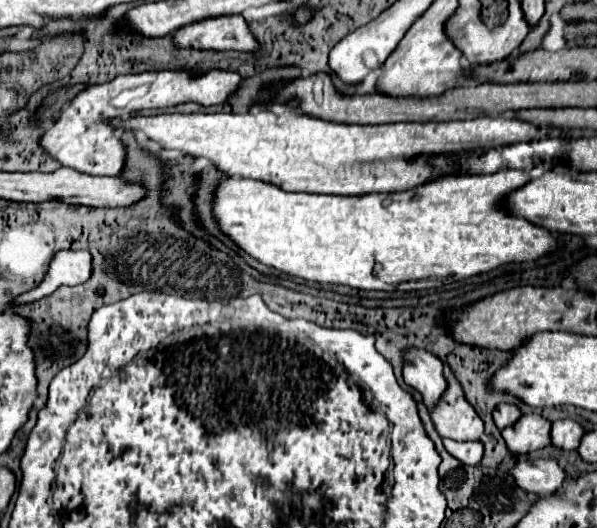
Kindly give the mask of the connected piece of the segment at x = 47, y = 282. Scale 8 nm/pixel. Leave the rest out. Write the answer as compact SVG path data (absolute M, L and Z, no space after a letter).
M62 250L54 256L54 260L50 262L50 270L44 278L44 282L22 294L20 300L16 300L16 304L20 302L32 302L32 300L40 300L52 294L62 284L66 286L76 286L78 282L86 282L92 276L92 256L88 250Z

